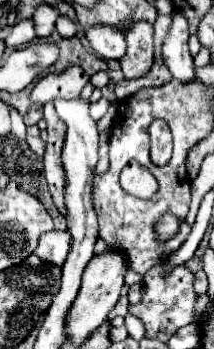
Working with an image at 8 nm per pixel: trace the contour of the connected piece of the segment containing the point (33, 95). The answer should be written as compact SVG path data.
M72 66L60 74L46 74L36 82L34 90L30 92L30 100L36 104L54 102L56 98L72 100L80 96L86 82L88 82L88 76L78 66Z

